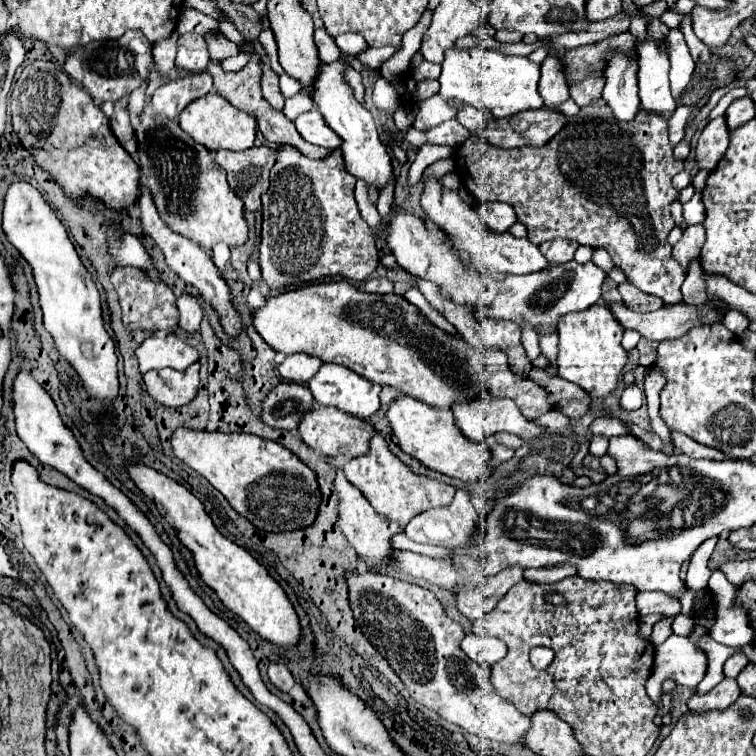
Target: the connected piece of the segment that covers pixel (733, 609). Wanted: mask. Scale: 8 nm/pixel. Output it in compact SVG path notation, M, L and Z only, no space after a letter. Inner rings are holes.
M718 570L712 572L708 580L712 592L712 602L716 604L716 624L710 628L710 636L716 642L728 646L744 646L754 640L754 631L749 624L748 614L736 604L738 588L732 586L726 576Z

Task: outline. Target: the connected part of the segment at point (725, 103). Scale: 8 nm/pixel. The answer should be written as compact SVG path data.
M737 88L729 91L720 99L715 108L710 112L708 120L711 121L714 118L724 115L727 108L734 100L742 98L745 95L748 95L748 91L745 88Z

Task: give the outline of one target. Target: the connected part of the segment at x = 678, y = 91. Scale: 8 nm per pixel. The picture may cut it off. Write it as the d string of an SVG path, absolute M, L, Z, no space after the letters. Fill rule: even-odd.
M678 28L670 30L668 34L668 54L670 54L670 82L672 82L672 94L674 98L680 98L684 90L692 82L694 72L694 60L688 52L688 46L684 42L684 36Z

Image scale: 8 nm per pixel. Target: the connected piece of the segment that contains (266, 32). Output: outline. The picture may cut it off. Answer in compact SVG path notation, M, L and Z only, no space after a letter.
M264 28L264 30L260 32L258 40L260 40L260 44L266 48L266 52L268 52L270 68L272 68L278 76L282 76L282 74L284 74L284 70L282 70L282 66L280 66L280 62L278 62L278 54L276 54L276 52L278 52L278 46L276 46L276 40L274 40L272 30L270 30L270 28Z

